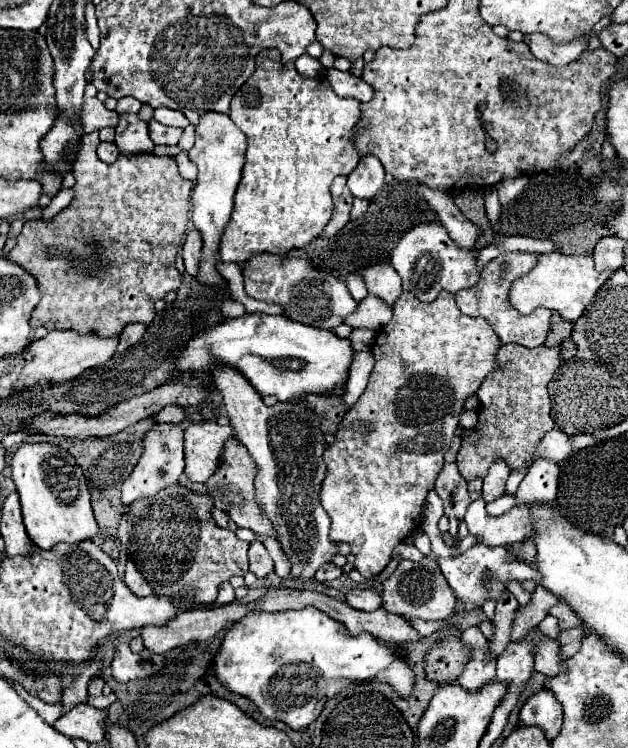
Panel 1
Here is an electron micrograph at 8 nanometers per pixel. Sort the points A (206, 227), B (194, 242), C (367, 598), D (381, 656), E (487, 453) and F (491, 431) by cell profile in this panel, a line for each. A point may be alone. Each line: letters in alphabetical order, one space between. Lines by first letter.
A
B
C
D
E F

